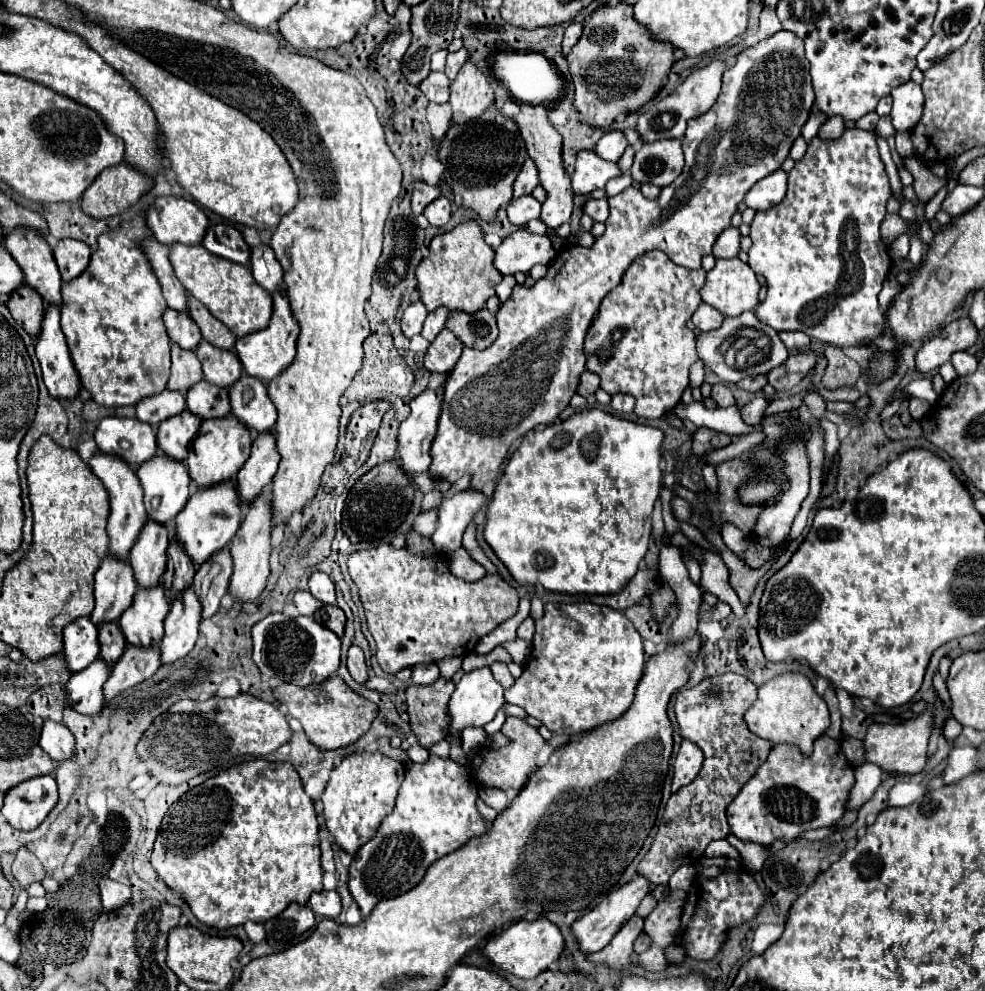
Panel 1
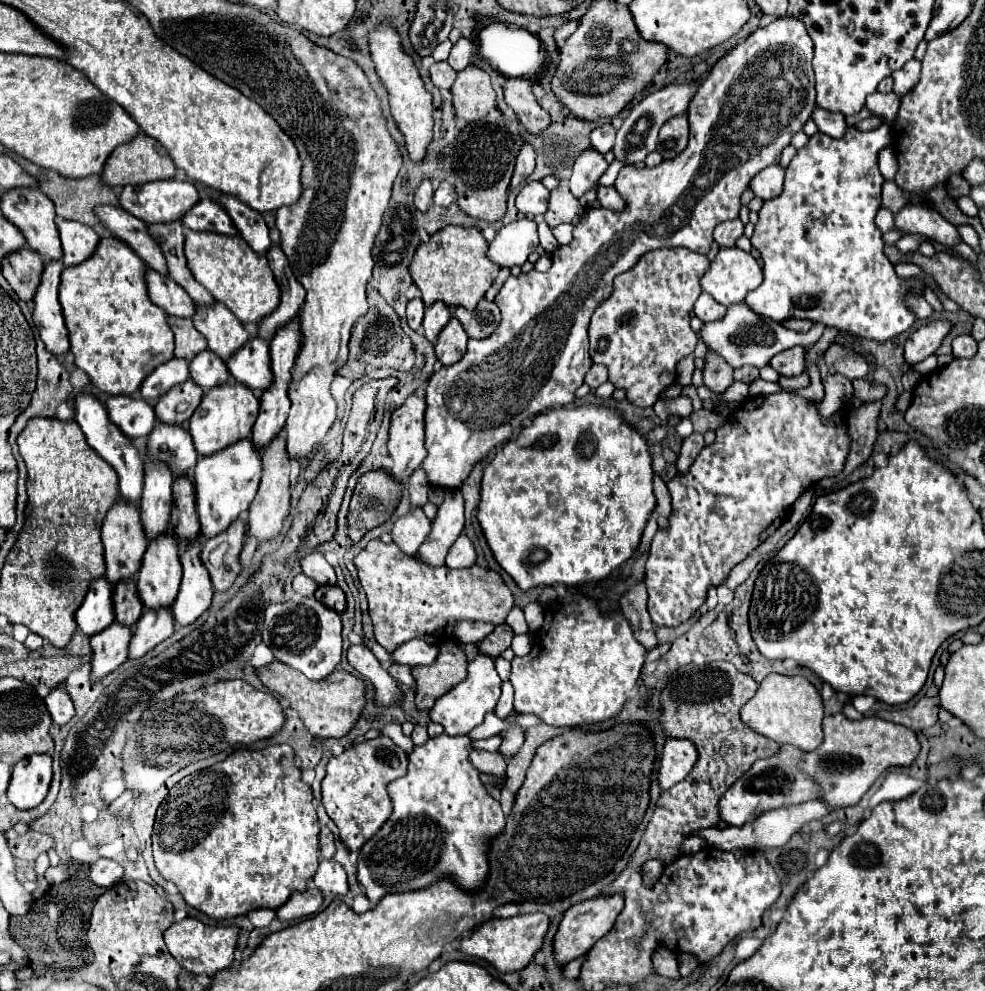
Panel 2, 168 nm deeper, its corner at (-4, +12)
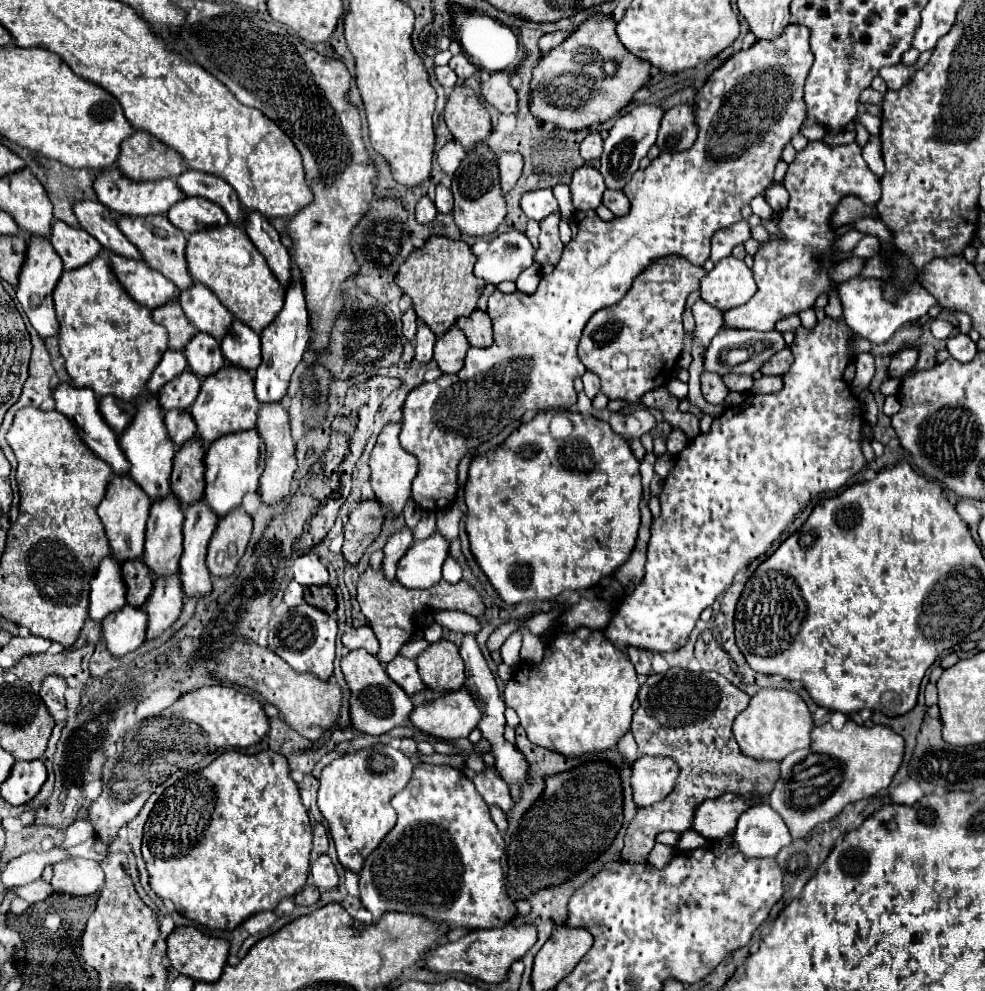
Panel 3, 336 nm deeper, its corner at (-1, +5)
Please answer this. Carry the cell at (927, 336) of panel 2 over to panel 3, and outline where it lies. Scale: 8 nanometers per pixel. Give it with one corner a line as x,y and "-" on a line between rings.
904,348
896,354
892,354
892,360
888,364
888,376
890,378
902,378
916,366
918,360
918,348

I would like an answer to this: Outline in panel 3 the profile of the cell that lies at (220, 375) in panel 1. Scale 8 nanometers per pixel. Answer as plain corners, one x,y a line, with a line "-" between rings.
194,282
192,288
180,292
180,306
200,332
208,332
216,340
222,340
234,320
218,296
200,282

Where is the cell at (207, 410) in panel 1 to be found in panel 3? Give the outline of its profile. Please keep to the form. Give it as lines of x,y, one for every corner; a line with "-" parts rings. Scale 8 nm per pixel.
196,332
192,336
192,340
184,348
184,354
186,354
190,370
200,378
210,376
224,366
220,342
204,332

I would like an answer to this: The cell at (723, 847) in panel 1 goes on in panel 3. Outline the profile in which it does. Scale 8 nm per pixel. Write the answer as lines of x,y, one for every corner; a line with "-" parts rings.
656,844
654,850
648,854
648,862
656,868
664,868
676,854
676,848
666,846
666,844

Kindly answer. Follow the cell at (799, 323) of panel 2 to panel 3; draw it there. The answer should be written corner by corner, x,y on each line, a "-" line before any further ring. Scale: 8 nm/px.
786,316
784,320
776,322
776,330
778,332
794,332
800,326
800,318
798,316

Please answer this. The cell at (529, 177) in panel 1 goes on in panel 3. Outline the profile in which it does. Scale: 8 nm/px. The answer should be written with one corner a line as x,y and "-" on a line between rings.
502,152
498,154
498,170
500,170
500,186
502,192
508,192
522,174
524,160
516,152

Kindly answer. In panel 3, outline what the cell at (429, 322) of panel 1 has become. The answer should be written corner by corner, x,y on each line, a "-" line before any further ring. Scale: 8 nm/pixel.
420,324
418,334
416,334
416,356
414,356
420,364
428,364
432,360
434,342
436,342
434,332
426,324

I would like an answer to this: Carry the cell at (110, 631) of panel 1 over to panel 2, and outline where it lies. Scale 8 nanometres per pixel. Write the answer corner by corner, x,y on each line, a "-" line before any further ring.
127,579
115,585
113,589
113,611
115,621
127,627
133,627
143,613
143,605
135,593
135,579

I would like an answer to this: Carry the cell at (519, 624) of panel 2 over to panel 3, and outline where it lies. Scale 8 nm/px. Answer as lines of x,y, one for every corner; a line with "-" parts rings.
524,632
524,642
520,648
520,658
524,662
540,662
544,658
544,642
540,636

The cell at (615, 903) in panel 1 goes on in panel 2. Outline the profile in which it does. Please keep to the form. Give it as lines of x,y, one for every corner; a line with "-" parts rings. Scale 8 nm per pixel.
611,895
611,897
593,897
587,901
581,901
573,907
567,909
567,913
563,915
563,921
559,925
559,931
555,935
555,959
559,963
569,963
571,959
577,959
579,955
587,953
591,949
591,945
595,945
595,941
599,941
601,937
605,937
611,931
611,925
615,923
615,917
623,911
623,897

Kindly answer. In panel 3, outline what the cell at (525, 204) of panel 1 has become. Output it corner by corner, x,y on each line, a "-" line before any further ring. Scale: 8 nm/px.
536,190
536,192
528,192
522,196
520,206
524,210
524,214
532,220
542,220
554,212
558,212
558,202
552,194
552,190

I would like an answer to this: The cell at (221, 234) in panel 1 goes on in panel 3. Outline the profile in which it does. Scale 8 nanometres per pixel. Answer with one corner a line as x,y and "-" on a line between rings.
184,198
168,210
168,220
182,232
198,232
202,226
224,226
228,216
218,204
202,198

